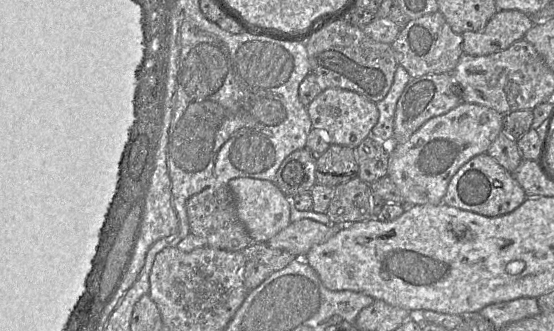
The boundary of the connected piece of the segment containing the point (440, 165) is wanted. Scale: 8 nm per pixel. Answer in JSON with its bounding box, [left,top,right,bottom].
[388,102,504,206]

